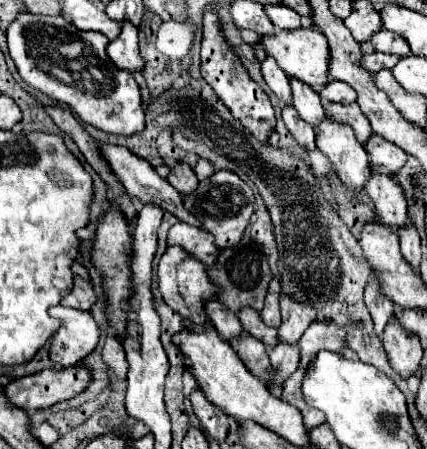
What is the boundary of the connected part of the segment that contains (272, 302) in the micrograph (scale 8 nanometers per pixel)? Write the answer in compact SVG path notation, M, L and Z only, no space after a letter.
M273 278L273 280L271 280L271 286L269 286L269 292L267 292L267 298L265 298L265 308L261 310L261 318L263 318L263 322L265 322L267 326L273 326L273 328L279 328L279 324L281 324L279 294L281 294L279 280Z

